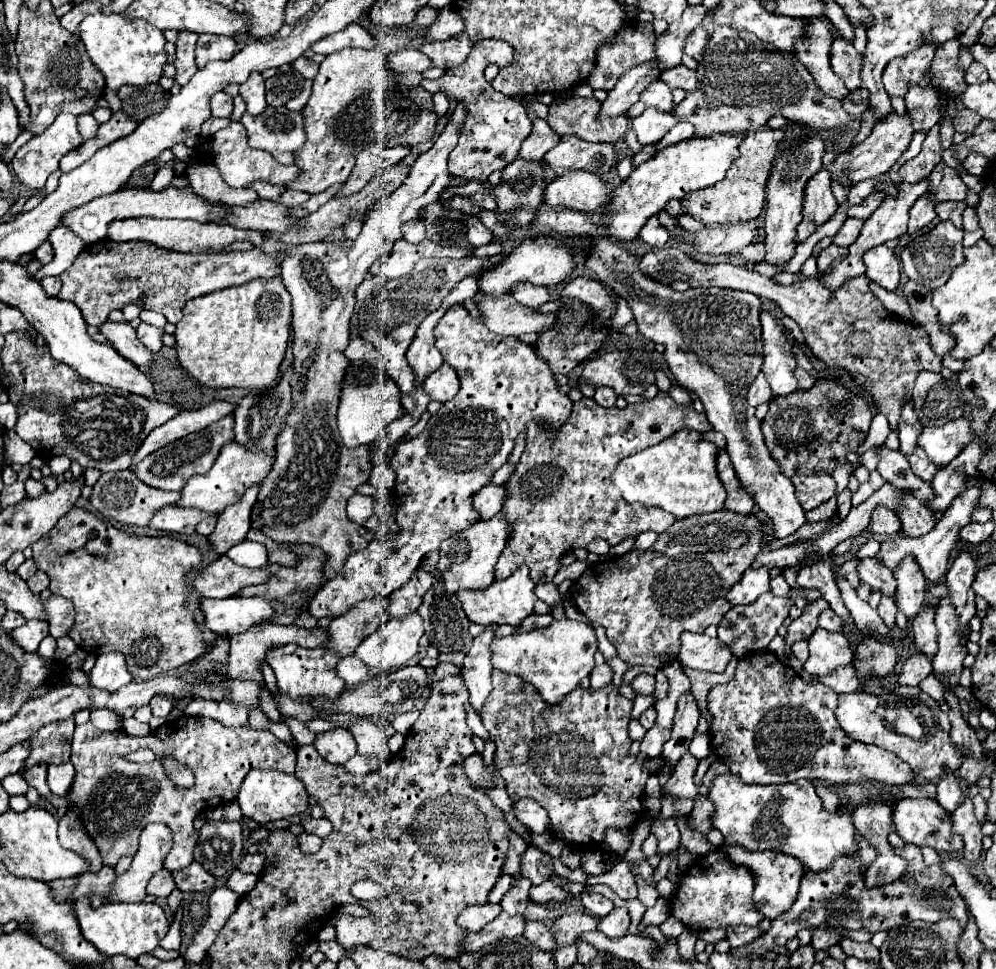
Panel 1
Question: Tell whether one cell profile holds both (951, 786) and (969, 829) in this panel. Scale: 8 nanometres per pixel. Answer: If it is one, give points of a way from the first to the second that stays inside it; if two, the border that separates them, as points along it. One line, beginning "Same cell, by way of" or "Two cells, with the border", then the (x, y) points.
Two cells, with the border (951, 814), (953, 813), (953, 811), (955, 811), (957, 807), (960, 807), (960, 804), (962, 804), (962, 800), (964, 800), (965, 797)

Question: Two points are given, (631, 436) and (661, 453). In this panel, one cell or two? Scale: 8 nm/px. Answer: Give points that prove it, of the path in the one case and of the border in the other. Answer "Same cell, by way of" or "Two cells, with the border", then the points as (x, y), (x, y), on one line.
Two cells, with the border (620, 493), (611, 481), (611, 475), (615, 467), (625, 457), (636, 455), (639, 451), (660, 443), (663, 439), (684, 428), (691, 428), (705, 434)

